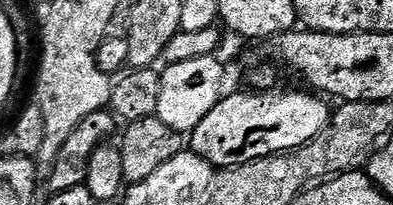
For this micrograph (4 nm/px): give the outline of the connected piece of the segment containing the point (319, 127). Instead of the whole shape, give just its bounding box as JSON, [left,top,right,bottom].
[190,91,330,170]

